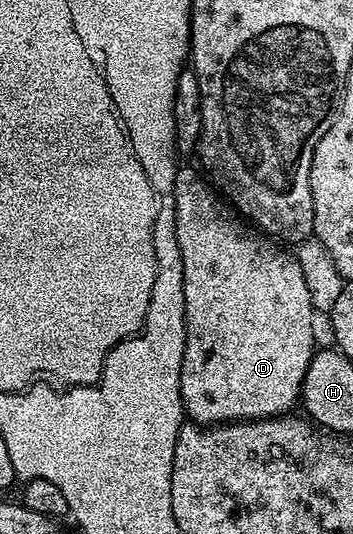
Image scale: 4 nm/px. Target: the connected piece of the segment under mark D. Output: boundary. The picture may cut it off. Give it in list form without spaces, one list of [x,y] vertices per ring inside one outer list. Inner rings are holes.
[[[182,165],[178,169],[172,192],[175,196],[175,236],[179,240],[179,248],[183,256],[183,296],[185,297],[185,347],[181,369],[181,404],[185,408],[186,415],[194,423],[204,427],[230,422],[247,422],[255,418],[280,418],[288,415],[293,405],[295,407],[298,405],[301,385],[305,379],[309,361],[315,353],[315,345],[313,346],[315,311],[311,304],[311,292],[307,292],[307,280],[303,280],[303,268],[299,268],[296,257],[290,251],[288,254],[285,251],[288,249],[284,245],[278,244],[272,237],[262,236],[255,232],[252,225],[242,221],[231,209],[230,203],[206,181],[202,171],[196,165],[194,166]]]

